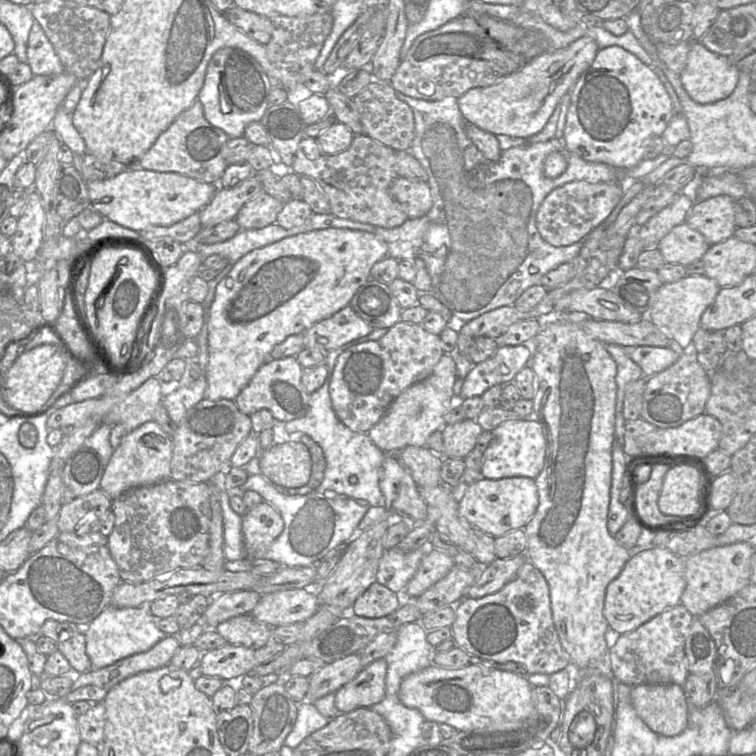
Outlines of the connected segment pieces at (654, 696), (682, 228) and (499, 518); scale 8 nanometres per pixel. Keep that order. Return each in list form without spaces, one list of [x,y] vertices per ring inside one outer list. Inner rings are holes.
[[[640,684],[632,688],[630,697],[638,716],[653,732],[677,736],[687,728],[690,704],[683,686]]]
[[[687,222],[672,228],[657,244],[665,262],[684,266],[702,259],[709,247],[705,237]]]
[[[507,477],[501,479],[480,478],[459,493],[459,513],[484,533],[497,538],[506,533],[523,529],[535,514],[539,503],[535,479]]]

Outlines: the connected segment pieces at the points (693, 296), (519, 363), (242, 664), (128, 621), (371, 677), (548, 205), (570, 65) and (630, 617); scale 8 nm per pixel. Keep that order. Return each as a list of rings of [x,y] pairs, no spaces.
[[[705,275],[686,276],[676,282],[663,283],[656,293],[655,301],[646,315],[670,340],[676,341],[683,349],[690,349],[693,337],[700,327],[702,314],[712,304],[720,290],[718,284]]]
[[[522,344],[499,345],[493,356],[473,365],[464,380],[459,399],[482,396],[492,386],[513,383],[529,359],[530,351]]]
[[[229,643],[204,652],[200,657],[202,675],[219,679],[246,675],[256,665],[253,649]]]
[[[143,603],[137,608],[119,608],[112,604],[107,606],[82,631],[86,638],[86,653],[91,661],[90,670],[110,666],[119,660],[151,649],[167,636],[157,627],[157,620],[160,619],[156,619],[151,613],[151,603]]]
[[[377,659],[363,667],[355,678],[335,692],[334,702],[341,713],[370,708],[385,697],[387,662]]]
[[[573,181],[552,190],[536,213],[536,227],[541,237],[555,247],[569,246],[583,239],[601,225],[620,202],[625,183]]]
[[[583,36],[565,48],[546,51],[492,85],[473,88],[465,92],[457,99],[459,110],[467,124],[474,124],[495,136],[505,135],[529,139],[543,129],[562,97],[567,92],[571,92],[579,76],[591,66],[598,50],[597,43],[592,37]]]
[[[654,547],[644,550],[631,557],[621,573],[612,580],[605,593],[603,614],[610,628],[620,635],[629,633],[649,621],[666,609],[680,604],[681,595],[686,587],[685,559],[664,547]]]

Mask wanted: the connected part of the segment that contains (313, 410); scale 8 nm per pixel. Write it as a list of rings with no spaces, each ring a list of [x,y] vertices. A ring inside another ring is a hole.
[[[358,338],[352,342],[331,350],[326,354],[327,377],[323,385],[309,395],[309,410],[305,416],[288,421],[284,428],[288,433],[302,432],[309,435],[323,450],[325,457],[324,478],[318,488],[305,495],[285,495],[269,485],[262,475],[249,474],[246,482],[240,486],[240,492],[252,490],[257,492],[265,502],[273,506],[284,520],[284,528],[278,537],[262,553],[255,558],[264,558],[276,561],[281,566],[309,566],[312,562],[322,559],[331,549],[343,542],[349,542],[358,533],[357,526],[369,508],[384,506],[384,496],[379,487],[380,467],[385,453],[379,449],[365,432],[356,432],[343,424],[336,416],[330,399],[329,386],[333,370],[339,355],[357,344],[368,342],[370,339]],[[356,476],[358,482],[351,484],[349,478]],[[331,490],[337,493],[335,498],[327,498],[325,492]]]

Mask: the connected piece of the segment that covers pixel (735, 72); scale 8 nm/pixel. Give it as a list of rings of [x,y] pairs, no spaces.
[[[693,41],[680,80],[695,102],[709,104],[732,94],[739,75],[740,70],[729,57],[713,53],[700,41]]]

